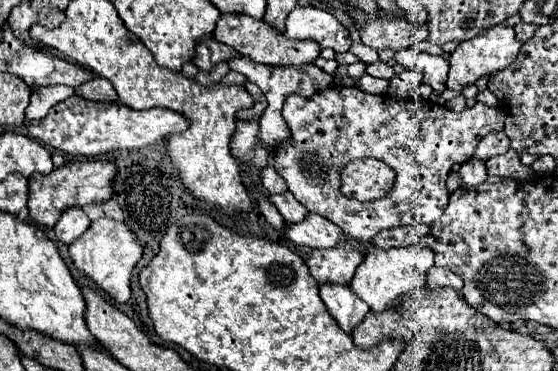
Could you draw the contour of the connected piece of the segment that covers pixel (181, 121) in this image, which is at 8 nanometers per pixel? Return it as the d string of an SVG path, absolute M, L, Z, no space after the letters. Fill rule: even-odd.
M70 96L54 104L44 118L28 122L28 132L32 138L70 156L98 156L120 148L142 148L186 128L188 120L182 114L176 114L166 108L132 110L120 102L102 104L84 100L80 96Z

